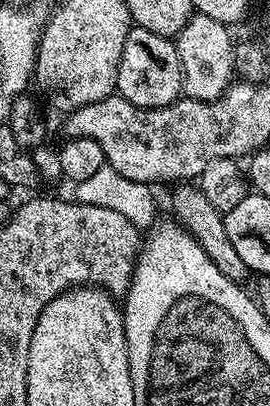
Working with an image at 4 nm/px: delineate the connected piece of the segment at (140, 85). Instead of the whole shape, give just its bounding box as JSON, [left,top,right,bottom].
[116,26,181,107]

